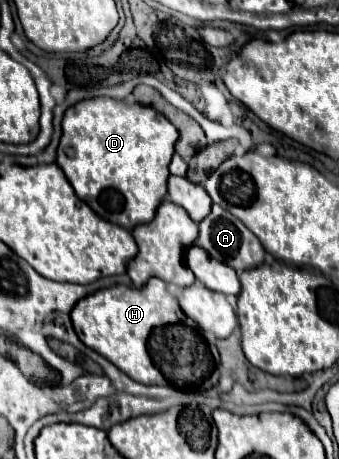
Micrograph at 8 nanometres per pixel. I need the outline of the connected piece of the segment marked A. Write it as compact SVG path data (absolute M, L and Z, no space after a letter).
M213 204L211 214L203 222L199 222L197 244L201 248L205 248L209 252L209 256L213 256L215 260L231 266L237 274L251 270L251 268L257 268L265 262L265 250L263 250L259 238L255 238L241 220L237 220L231 212L227 212L219 204Z

